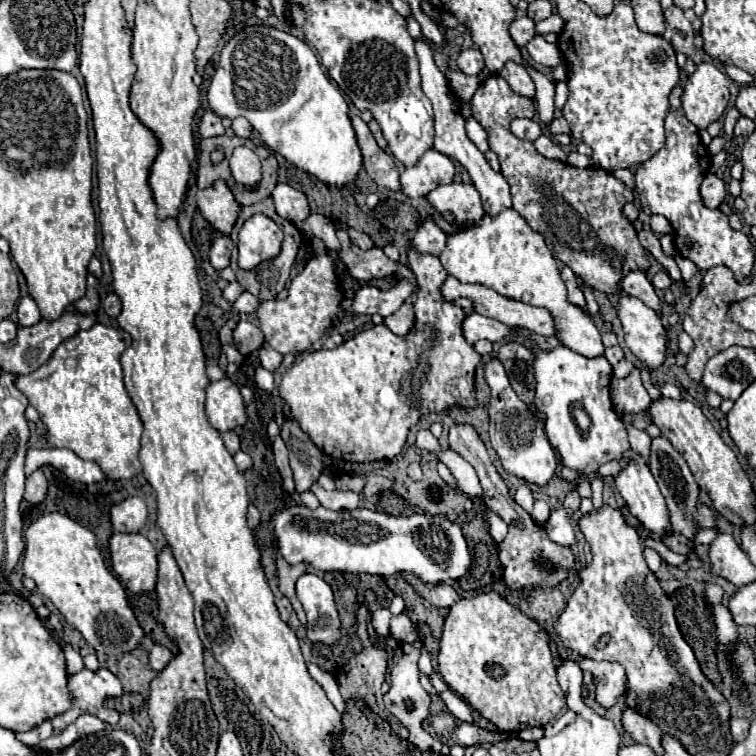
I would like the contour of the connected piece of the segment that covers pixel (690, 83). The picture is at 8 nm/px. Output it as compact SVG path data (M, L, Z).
M700 63L686 79L682 109L698 129L718 121L730 101L730 79L714 63Z

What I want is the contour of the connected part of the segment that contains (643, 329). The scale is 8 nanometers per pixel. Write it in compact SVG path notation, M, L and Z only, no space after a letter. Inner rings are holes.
M620 295L616 309L628 349L644 361L646 367L662 365L666 357L666 329L658 313L632 295Z

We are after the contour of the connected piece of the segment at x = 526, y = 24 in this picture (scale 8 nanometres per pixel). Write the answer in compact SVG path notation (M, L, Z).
M520 17L514 19L510 25L510 37L514 39L514 43L518 47L524 47L528 41L532 41L536 37L536 23L530 17Z

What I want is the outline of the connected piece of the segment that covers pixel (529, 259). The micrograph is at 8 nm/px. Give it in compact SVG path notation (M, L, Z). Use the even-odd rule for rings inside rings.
M506 209L496 217L484 215L480 221L464 225L448 235L448 243L440 253L440 263L446 273L460 283L478 283L508 299L548 309L554 319L554 337L560 345L584 357L598 357L604 353L600 331L590 315L568 301L566 285L560 279L556 259L546 245L544 235L532 229L516 209Z

